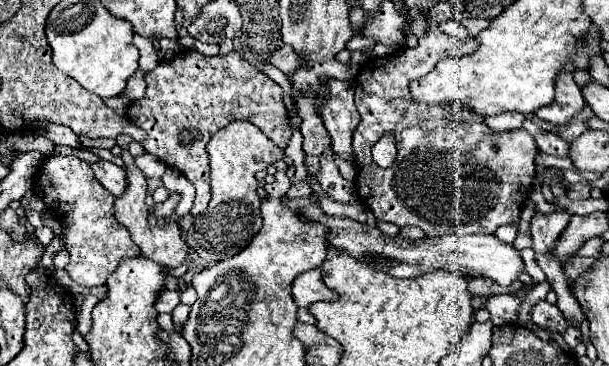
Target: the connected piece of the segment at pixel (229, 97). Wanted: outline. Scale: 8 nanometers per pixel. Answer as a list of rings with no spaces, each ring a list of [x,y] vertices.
[[[197,50],[179,52],[169,62],[159,62],[155,70],[145,74],[145,98],[129,106],[129,120],[147,132],[145,150],[167,166],[179,170],[195,184],[197,196],[191,214],[201,214],[211,200],[209,182],[209,154],[205,150],[209,138],[233,120],[247,120],[261,128],[279,148],[287,146],[291,126],[283,106],[281,86],[253,68],[239,52],[227,56],[203,56]]]

